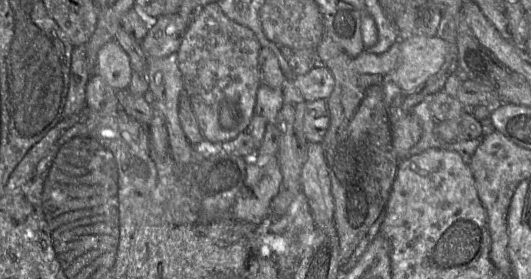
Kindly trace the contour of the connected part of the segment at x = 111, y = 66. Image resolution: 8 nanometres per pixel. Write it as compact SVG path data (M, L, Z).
M115 40L106 43L99 50L96 73L115 91L128 89L132 72L129 56Z

